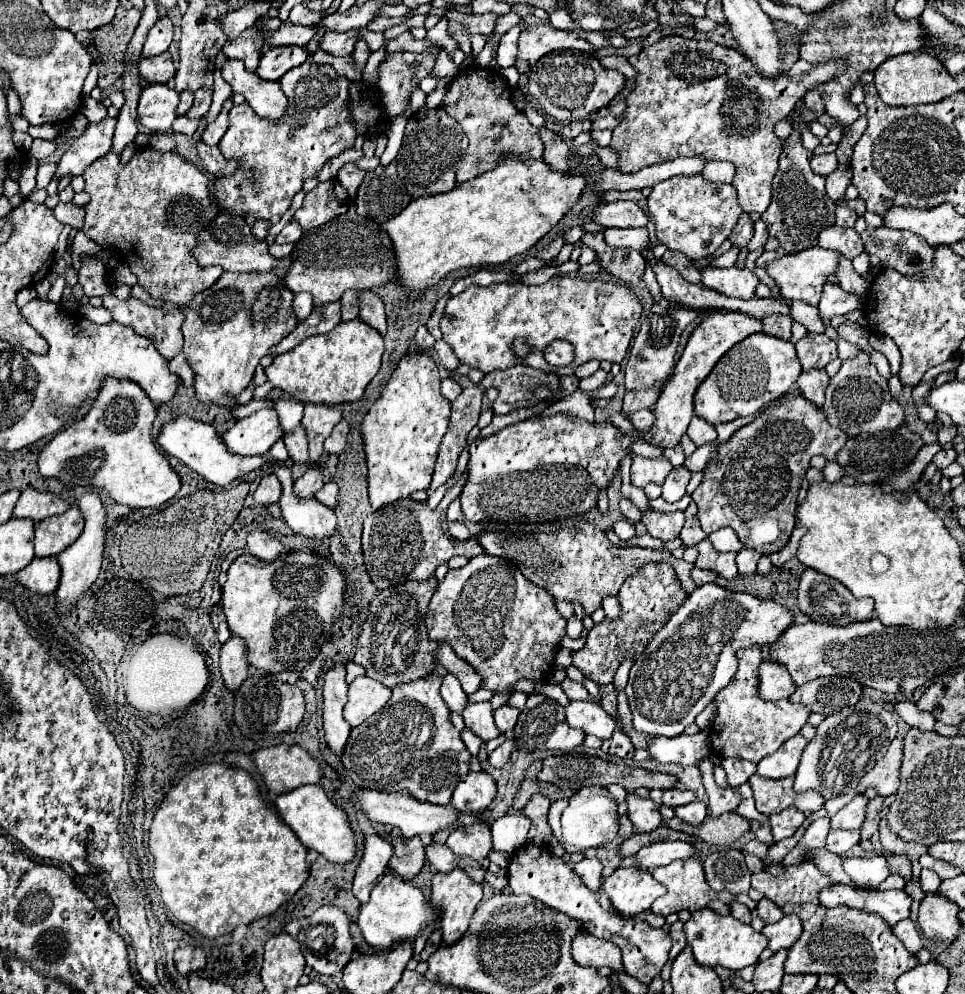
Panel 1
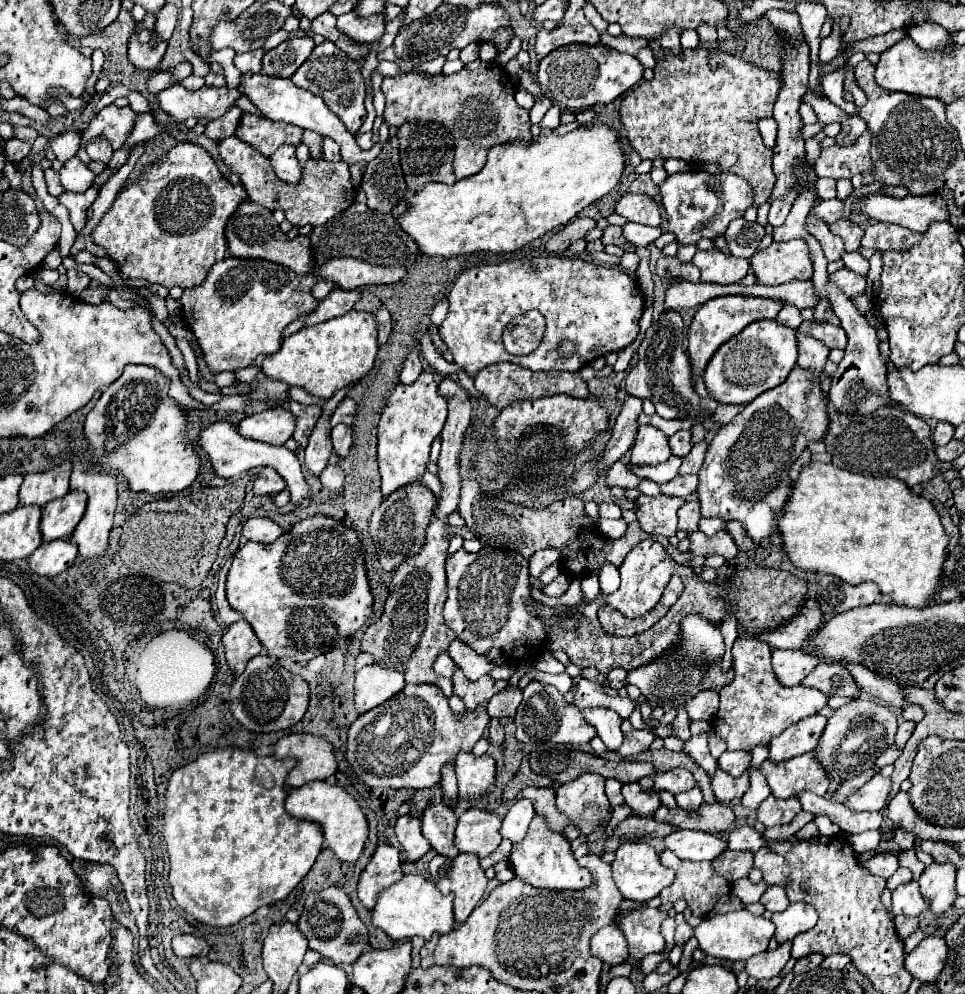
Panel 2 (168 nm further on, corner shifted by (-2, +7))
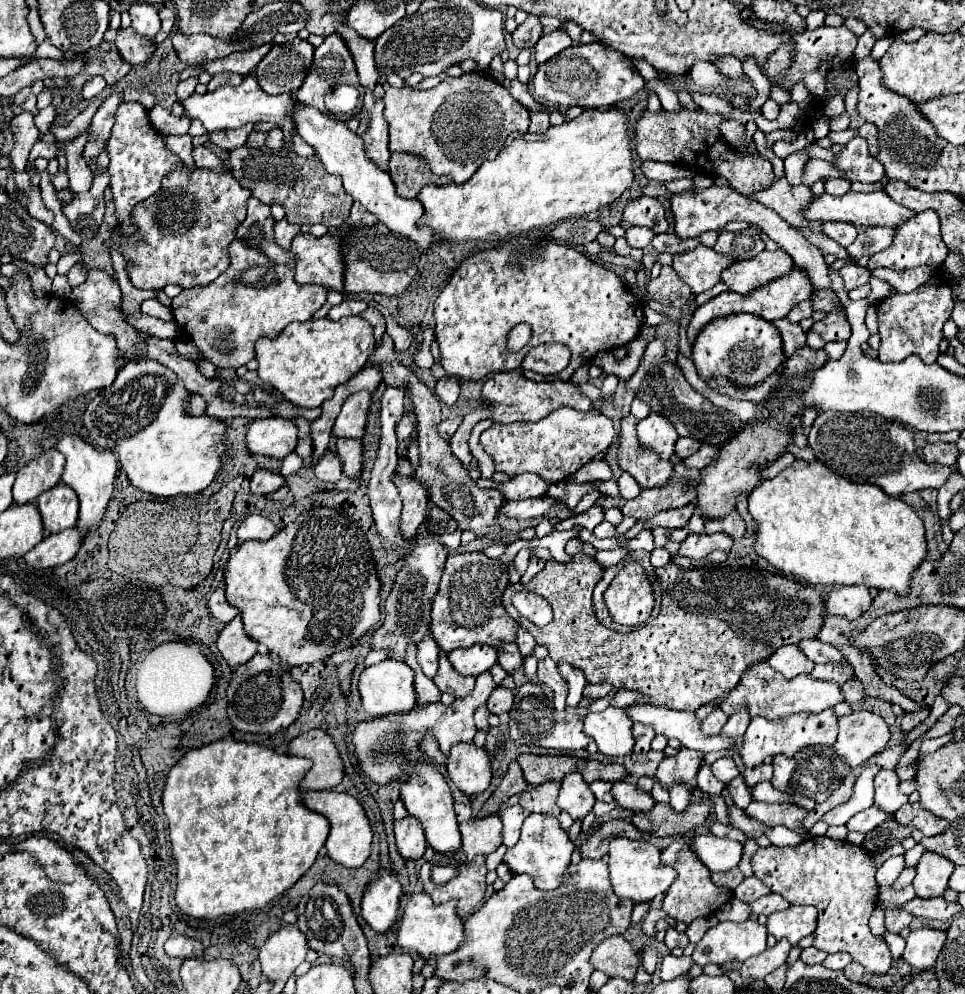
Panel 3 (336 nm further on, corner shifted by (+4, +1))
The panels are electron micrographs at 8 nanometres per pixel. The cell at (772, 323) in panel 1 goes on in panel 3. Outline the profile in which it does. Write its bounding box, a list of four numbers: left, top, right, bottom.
[786,301,812,323]

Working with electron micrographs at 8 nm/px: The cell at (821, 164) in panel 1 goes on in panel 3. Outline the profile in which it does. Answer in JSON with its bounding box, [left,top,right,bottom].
[832,137,884,183]

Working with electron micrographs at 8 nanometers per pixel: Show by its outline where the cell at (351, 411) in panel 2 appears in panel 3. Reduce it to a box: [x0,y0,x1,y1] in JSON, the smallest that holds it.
[334,391,370,439]

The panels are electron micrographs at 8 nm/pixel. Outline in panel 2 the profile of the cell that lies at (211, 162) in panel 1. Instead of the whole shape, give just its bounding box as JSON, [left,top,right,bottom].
[218,137,356,227]

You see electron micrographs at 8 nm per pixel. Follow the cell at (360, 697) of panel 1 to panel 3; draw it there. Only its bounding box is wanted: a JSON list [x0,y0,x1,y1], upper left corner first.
[358,659,416,717]

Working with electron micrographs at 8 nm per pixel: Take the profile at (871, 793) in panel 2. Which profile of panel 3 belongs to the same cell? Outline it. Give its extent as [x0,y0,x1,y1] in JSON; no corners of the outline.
[874,771,908,813]

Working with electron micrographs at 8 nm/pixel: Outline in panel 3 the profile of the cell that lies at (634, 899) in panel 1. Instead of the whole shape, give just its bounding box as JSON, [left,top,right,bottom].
[608,837,676,903]

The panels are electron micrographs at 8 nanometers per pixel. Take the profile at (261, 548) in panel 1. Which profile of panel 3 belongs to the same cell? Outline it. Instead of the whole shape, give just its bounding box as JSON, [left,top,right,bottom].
[238,515,276,541]

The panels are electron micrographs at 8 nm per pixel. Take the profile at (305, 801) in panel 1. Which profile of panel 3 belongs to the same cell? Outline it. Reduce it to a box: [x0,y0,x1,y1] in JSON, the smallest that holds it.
[302,791,372,867]

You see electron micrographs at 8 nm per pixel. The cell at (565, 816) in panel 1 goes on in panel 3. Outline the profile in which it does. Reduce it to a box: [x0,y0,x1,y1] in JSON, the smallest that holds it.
[558,773,596,821]

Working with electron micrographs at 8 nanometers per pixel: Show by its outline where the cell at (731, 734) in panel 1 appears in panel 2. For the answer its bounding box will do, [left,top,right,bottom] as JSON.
[714,639,828,751]

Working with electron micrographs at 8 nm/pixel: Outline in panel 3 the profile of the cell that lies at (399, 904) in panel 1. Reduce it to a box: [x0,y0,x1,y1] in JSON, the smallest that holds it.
[396,893,464,959]

